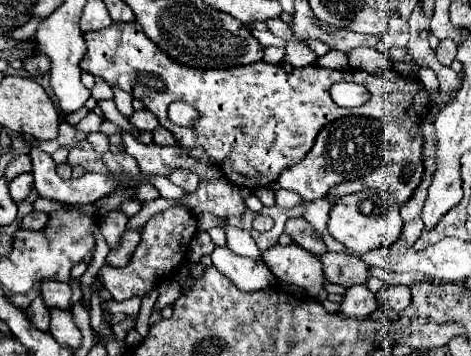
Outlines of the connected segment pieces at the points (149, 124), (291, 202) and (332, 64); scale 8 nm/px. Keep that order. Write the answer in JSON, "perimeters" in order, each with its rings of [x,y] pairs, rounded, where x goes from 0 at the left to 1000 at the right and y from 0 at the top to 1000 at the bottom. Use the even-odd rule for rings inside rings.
{"perimeters":[[[[310,303],[287,312],[272,334],[287,357],[301,368],[327,368],[333,357],[331,329]]],[[[592,531],[584,539],[586,573],[601,584],[620,584],[641,570],[639,553],[624,537]]],[[[718,140],[694,146],[688,157],[675,160],[671,183],[699,194],[741,194],[737,152]]]]}

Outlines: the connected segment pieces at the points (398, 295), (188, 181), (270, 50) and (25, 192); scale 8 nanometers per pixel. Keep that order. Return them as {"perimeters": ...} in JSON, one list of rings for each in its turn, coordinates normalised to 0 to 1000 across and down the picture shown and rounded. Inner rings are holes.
{"perimeters":[[[[822,801],[796,834],[800,834],[800,851],[826,862],[839,879],[860,874],[868,862],[868,851],[873,851],[868,806],[851,806],[851,801]]],[[[369,475],[357,503],[384,525],[395,545],[412,539],[423,517],[423,497],[395,475]]],[[[567,132],[558,171],[563,177],[597,177],[601,171],[601,154],[605,154],[605,138],[601,132]]],[[[49,486],[49,492],[32,497],[32,508],[23,508],[23,520],[19,520],[23,559],[32,570],[49,570],[62,553],[66,525],[70,525],[70,492],[66,486]]]]}

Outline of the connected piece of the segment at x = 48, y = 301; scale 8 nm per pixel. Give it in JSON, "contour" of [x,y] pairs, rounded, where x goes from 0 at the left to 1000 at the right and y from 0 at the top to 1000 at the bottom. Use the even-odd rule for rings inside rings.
{"contour":[[[91,789],[87,795],[87,834],[100,862],[138,868],[151,846],[151,806],[130,789]]]}

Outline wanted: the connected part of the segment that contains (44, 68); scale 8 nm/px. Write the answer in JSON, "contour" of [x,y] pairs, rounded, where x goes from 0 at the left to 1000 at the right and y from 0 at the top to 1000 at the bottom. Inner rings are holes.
{"contour":[[[79,149],[79,154],[66,154],[49,171],[49,194],[66,211],[66,216],[83,216],[83,211],[96,211],[104,205],[104,183],[108,171],[91,154],[91,149]]]}

